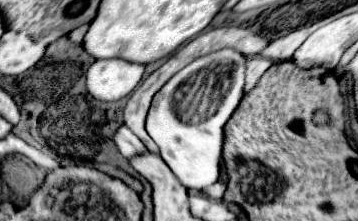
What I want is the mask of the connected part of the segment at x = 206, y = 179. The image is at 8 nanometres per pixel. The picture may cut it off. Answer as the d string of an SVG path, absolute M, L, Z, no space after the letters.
M187 65L169 83L165 83L163 89L155 95L147 117L147 131L153 137L153 141L159 145L165 163L177 175L177 179L187 189L201 191L219 179L223 127L239 107L241 99L237 99L235 103L221 101L215 113L195 113L193 107L189 107L189 99L187 99L189 77L193 77L193 73L197 71Z

